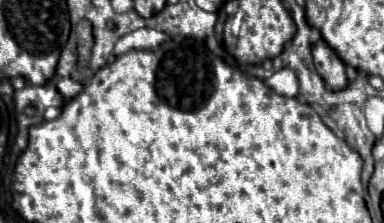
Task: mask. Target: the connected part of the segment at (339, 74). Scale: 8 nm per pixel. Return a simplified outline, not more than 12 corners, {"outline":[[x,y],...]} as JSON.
{"outline":[[325,41],[313,45],[315,69],[327,91],[347,87],[343,61]]}

